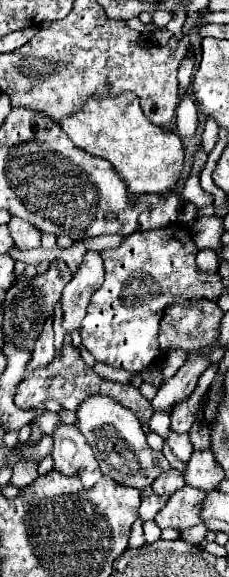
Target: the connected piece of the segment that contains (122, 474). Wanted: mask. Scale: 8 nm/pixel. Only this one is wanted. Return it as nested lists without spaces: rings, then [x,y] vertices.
[[[95,395],[95,397],[87,399],[77,409],[77,417],[79,417],[77,427],[85,435],[87,443],[91,445],[95,459],[99,461],[101,473],[111,477],[119,485],[143,489],[143,487],[149,487],[161,473],[165,473],[169,469],[169,461],[165,459],[165,455],[161,451],[153,451],[147,445],[145,433],[141,429],[139,419],[135,417],[135,413],[131,413],[129,409],[123,409],[111,397]]]

